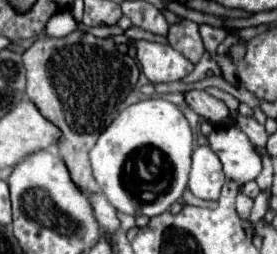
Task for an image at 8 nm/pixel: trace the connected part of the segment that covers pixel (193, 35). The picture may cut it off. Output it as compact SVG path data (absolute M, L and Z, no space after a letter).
M183 21L179 25L171 25L169 29L169 45L183 53L189 61L197 63L201 55L205 53L201 35L199 35L199 25L193 21Z

